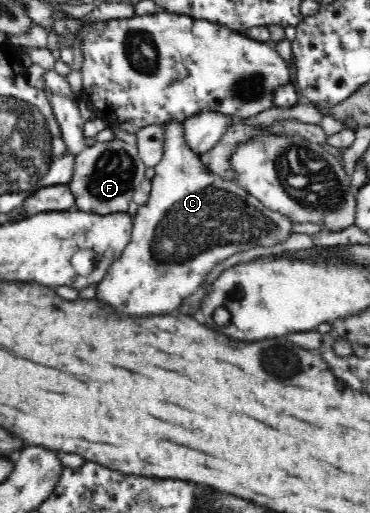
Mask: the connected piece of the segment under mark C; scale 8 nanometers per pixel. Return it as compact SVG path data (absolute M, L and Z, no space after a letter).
M168 125L166 126L166 130L168 130L168 149L166 149L164 161L155 168L155 176L151 181L151 196L149 197L149 201L144 207L139 207L133 219L131 239L123 249L122 255L114 261L103 277L103 280L97 284L97 297L101 297L104 301L111 303L115 309L124 310L125 313L137 315L175 313L177 308L182 305L182 301L184 301L188 295L192 295L192 293L202 285L202 282L205 281L206 275L208 275L218 263L222 263L224 259L228 259L228 257L232 257L232 255L236 255L236 253L244 253L244 251L256 249L256 247L274 247L274 245L286 243L286 241L296 233L296 231L294 231L294 223L298 223L298 221L294 219L292 214L282 213L281 210L272 209L269 205L266 205L263 201L254 197L249 191L246 191L236 179L226 179L222 177L215 169L210 168L208 163L203 161L200 156L190 151L189 147L187 147L184 142L183 125Z

